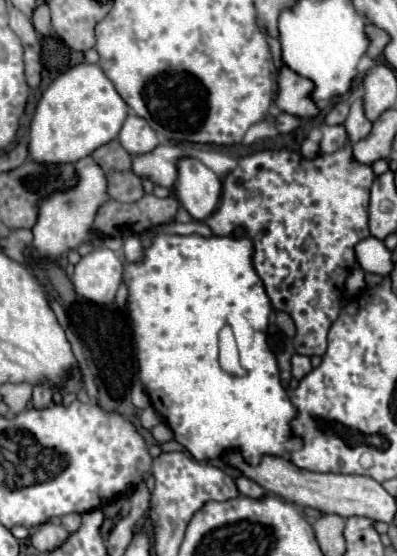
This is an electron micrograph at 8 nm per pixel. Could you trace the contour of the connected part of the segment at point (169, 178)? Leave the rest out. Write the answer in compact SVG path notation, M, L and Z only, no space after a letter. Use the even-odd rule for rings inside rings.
M158 145L154 151L144 153L140 157L132 159L132 171L138 177L148 177L154 181L154 185L162 185L172 189L176 183L176 165L180 157L188 157L186 151L182 151L178 145Z

